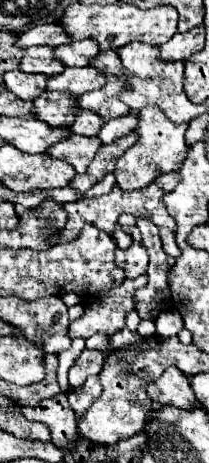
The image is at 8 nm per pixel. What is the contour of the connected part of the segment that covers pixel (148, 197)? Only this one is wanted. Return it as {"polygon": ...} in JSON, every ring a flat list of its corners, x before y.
{"polygon":[[167,172,159,178,155,178,147,188,141,188,141,190,133,190,133,192,127,192,127,190,121,190,119,186,113,186,113,190,105,196,99,196,99,198,81,198,77,202,69,202,65,204,65,210,69,214,69,220,67,220,67,226,63,232,59,232,57,236,51,238,51,242,71,242,75,240,79,234,81,234,81,228,85,224,93,224,97,226,101,232,107,232,107,234,113,234,113,228,117,224,117,218,127,212,127,214,133,214,133,216,139,216,139,218,147,218,151,222,155,222,155,226,159,228,169,228,171,232,177,232,177,224,175,220,169,216,165,204,163,204,163,194,171,192,177,184,179,184,179,172]]}

